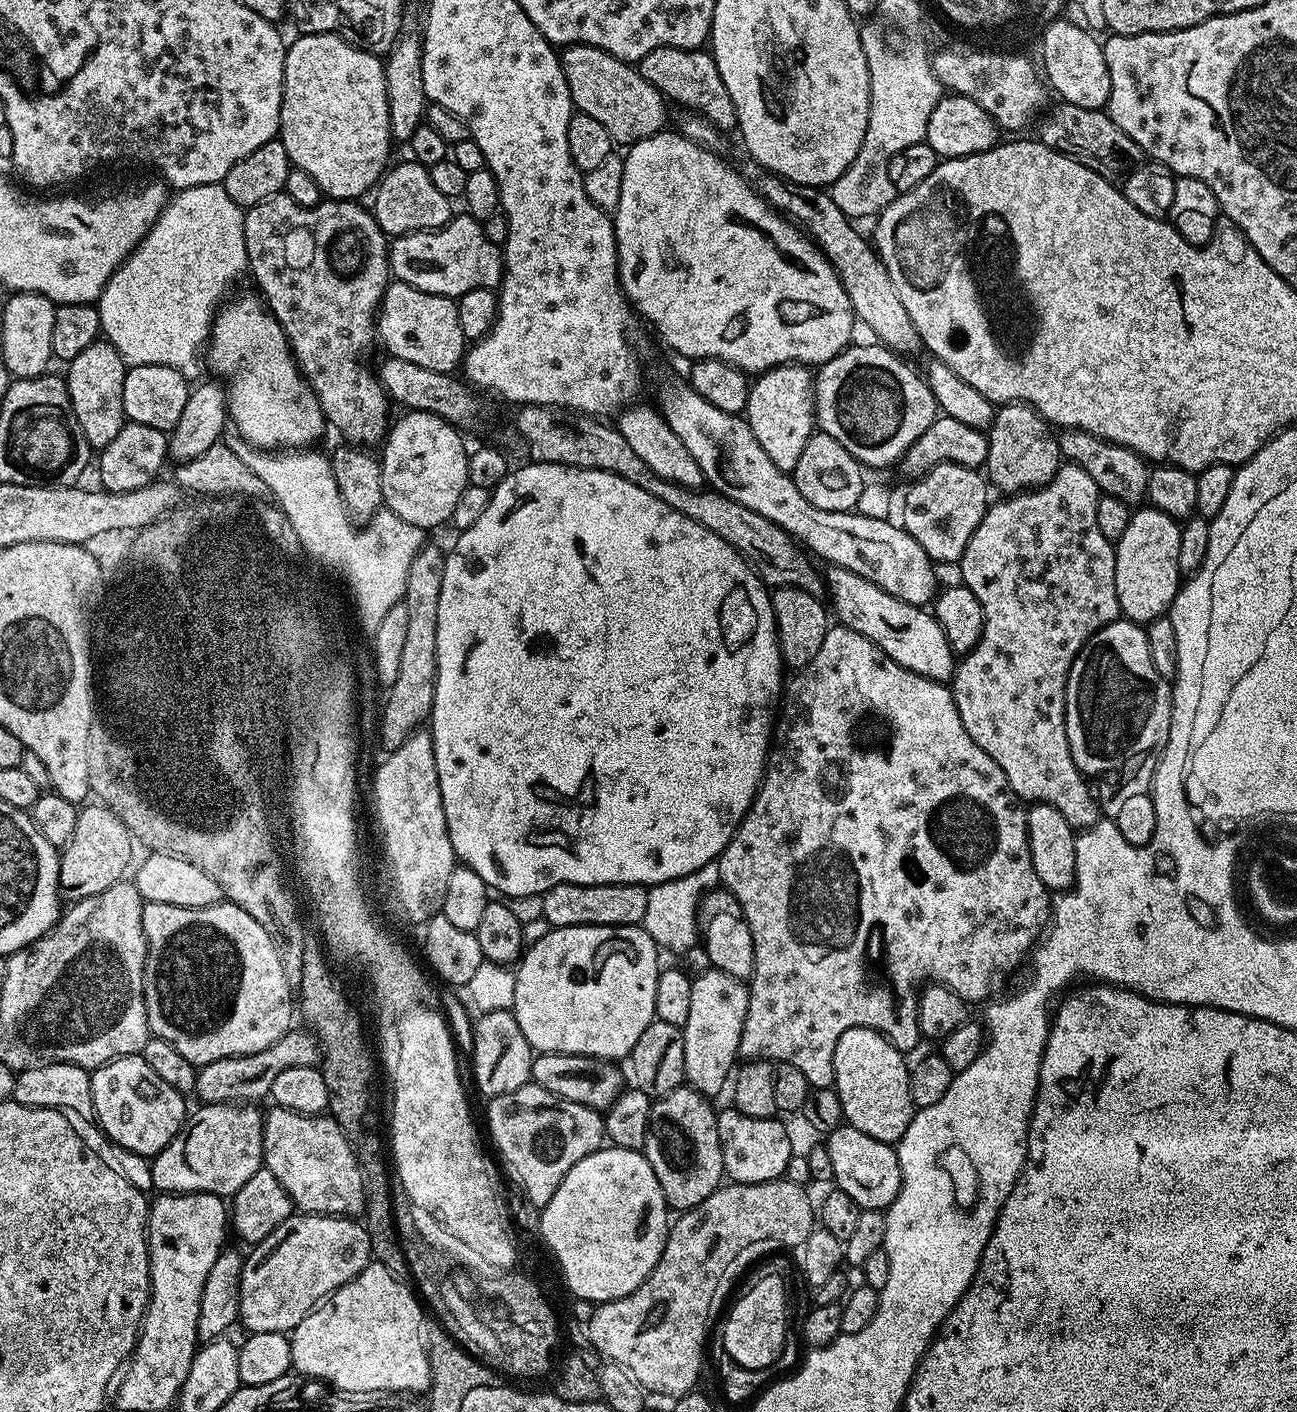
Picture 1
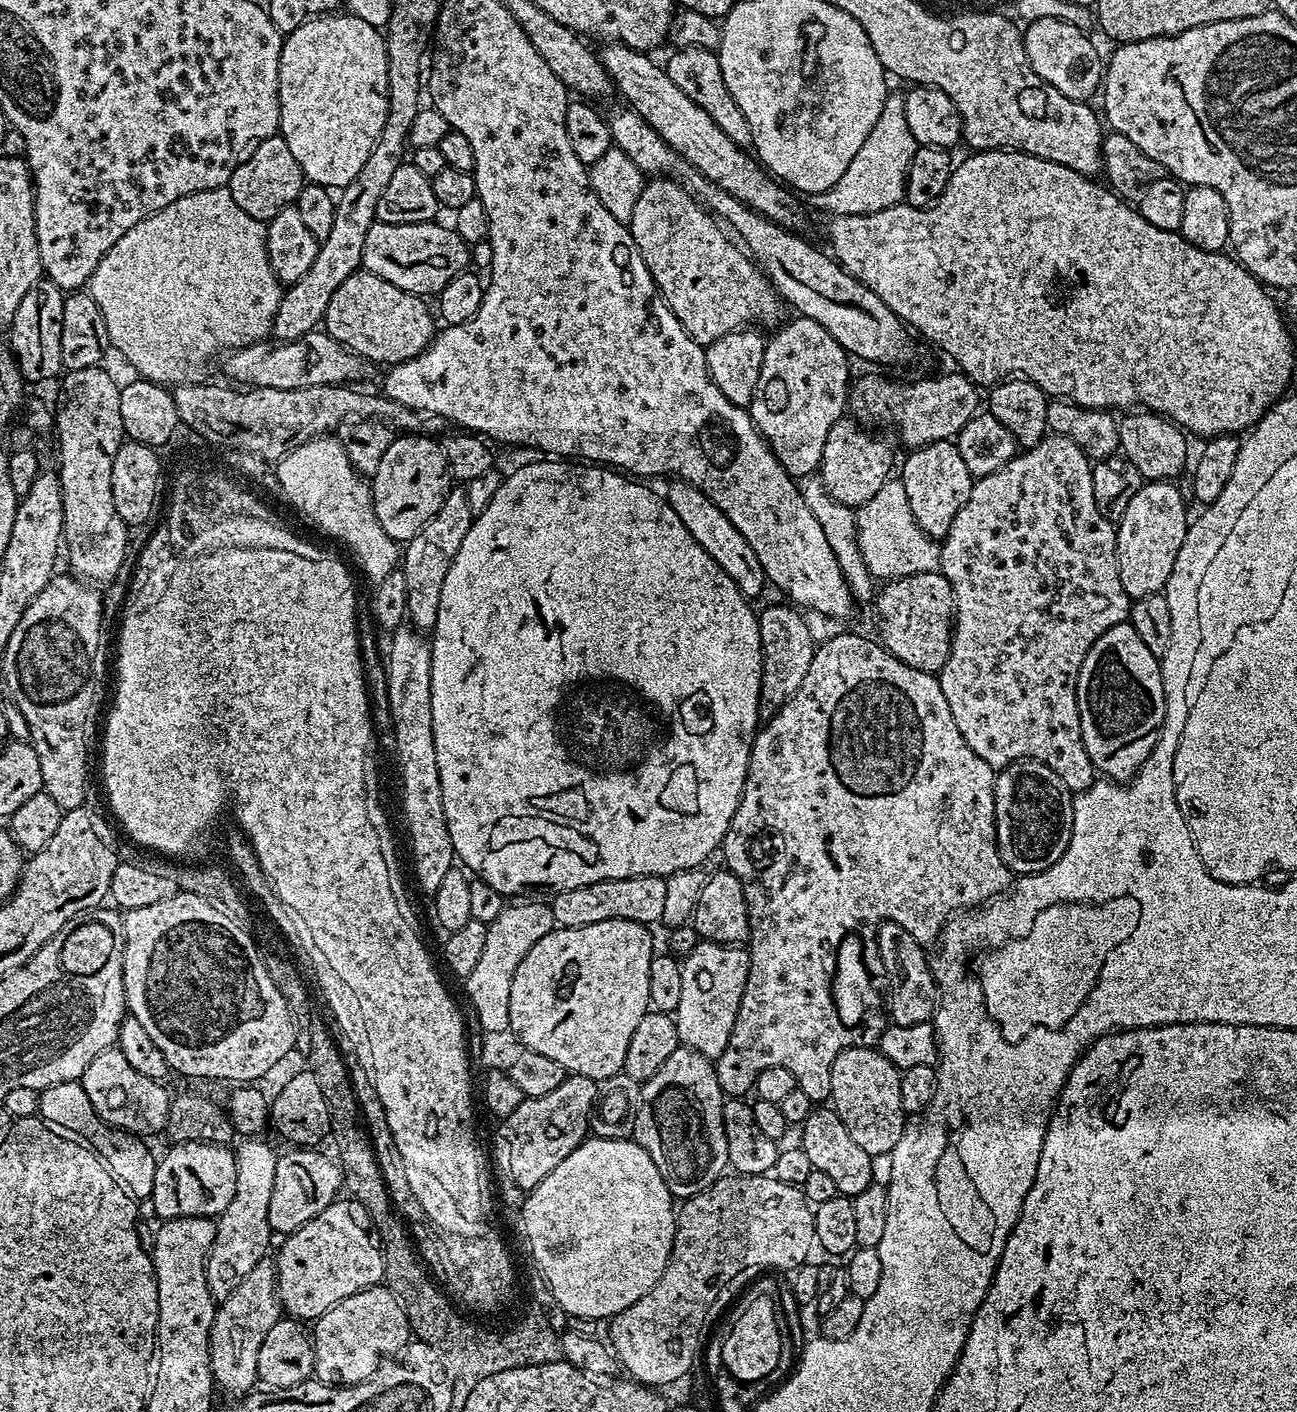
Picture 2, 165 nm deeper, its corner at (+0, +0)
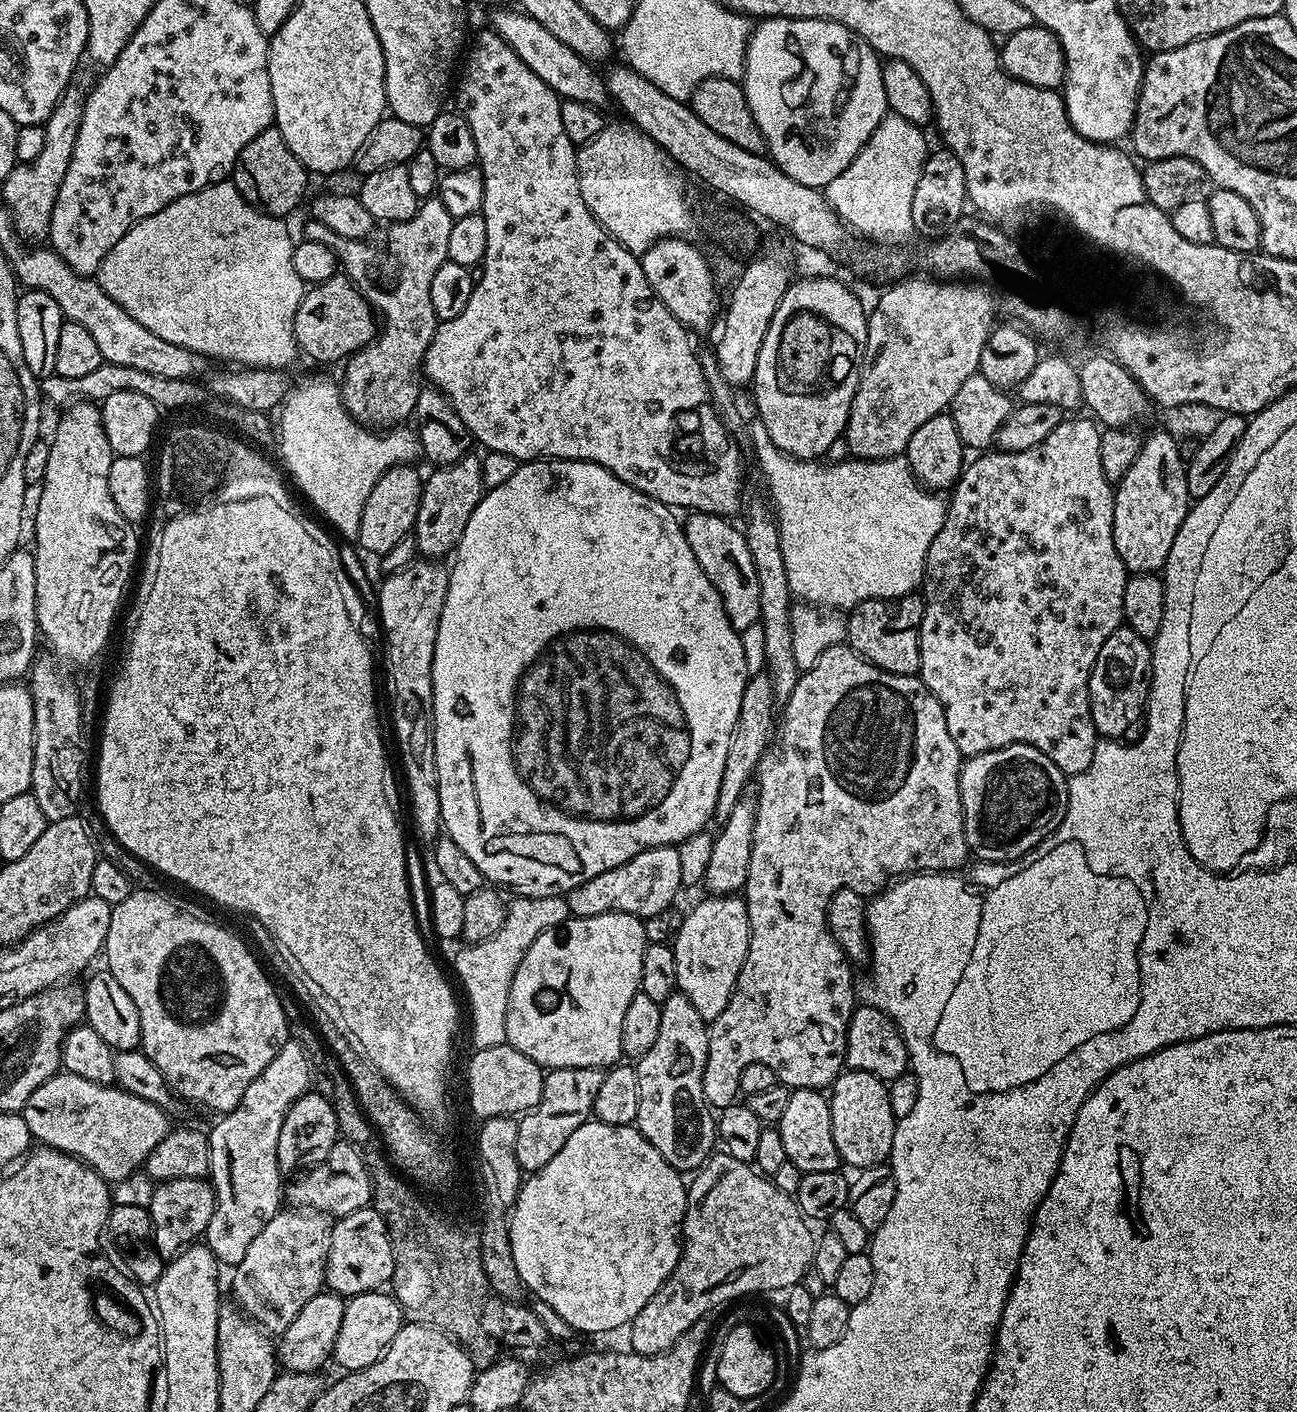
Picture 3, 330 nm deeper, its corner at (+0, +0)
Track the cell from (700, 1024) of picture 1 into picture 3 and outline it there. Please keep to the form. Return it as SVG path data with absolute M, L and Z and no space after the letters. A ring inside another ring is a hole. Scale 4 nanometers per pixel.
M709 895L707 899L686 912L672 949L674 962L678 962L677 989L690 998L694 1010L698 1010L706 1022L711 1022L726 1010L726 1002L730 1002L748 953L749 930L748 908L743 895Z

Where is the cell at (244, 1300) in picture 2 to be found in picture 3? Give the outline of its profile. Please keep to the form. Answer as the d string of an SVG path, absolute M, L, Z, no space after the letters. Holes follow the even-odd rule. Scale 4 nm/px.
M281 1210L262 1226L262 1234L250 1242L250 1250L246 1250L246 1258L235 1265L232 1276L232 1292L235 1303L241 1312L254 1323L259 1324L269 1334L279 1334L298 1318L298 1310L317 1296L326 1284L326 1269L328 1266L328 1251L330 1250L330 1234L333 1221L327 1212L311 1210Z

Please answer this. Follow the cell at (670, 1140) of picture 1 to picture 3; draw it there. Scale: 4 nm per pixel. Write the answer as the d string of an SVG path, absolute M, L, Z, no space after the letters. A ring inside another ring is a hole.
M677 990L672 993L666 1002L660 1005L661 1021L658 1025L658 1038L654 1046L646 1050L639 1060L635 1061L634 1067L638 1074L638 1114L634 1125L644 1135L646 1142L670 1162L677 1172L681 1174L695 1173L713 1155L718 1144L716 1134L717 1117L714 1110L706 1102L706 1094L702 1090L702 1074L706 1070L706 1058L708 1057L708 1029L709 1025L694 1010L690 998Z

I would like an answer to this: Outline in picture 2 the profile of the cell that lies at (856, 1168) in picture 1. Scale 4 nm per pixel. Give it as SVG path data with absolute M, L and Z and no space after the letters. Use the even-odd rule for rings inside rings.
M831 1106L813 1107L812 1113L805 1118L799 1129L799 1147L806 1150L806 1158L810 1158L813 1169L829 1176L834 1182L837 1193L841 1196L857 1196L874 1182L872 1164L874 1158L850 1138L850 1130L842 1126L842 1118L838 1118L835 1108Z

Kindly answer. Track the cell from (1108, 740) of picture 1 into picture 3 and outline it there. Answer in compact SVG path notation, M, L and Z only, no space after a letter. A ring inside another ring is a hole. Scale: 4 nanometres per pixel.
M1121 626L1102 642L1088 683L1090 714L1097 733L1104 738L1124 738L1132 727L1141 723L1148 702L1152 674L1152 650L1134 630Z

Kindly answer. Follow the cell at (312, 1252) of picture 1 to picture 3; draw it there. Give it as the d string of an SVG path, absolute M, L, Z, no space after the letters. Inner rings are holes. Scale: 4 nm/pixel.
M371 1206L354 1210L354 1214L339 1217L332 1225L330 1250L326 1269L326 1284L337 1296L351 1298L363 1292L383 1289L394 1274L394 1250L388 1233L388 1223Z

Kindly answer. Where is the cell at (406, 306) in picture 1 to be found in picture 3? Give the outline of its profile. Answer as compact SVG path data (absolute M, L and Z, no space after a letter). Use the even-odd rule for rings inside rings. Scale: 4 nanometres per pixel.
M337 274L321 284L311 285L305 291L293 319L296 347L312 360L332 364L335 360L344 362L356 351L362 350L378 331L378 320L372 305L344 274Z

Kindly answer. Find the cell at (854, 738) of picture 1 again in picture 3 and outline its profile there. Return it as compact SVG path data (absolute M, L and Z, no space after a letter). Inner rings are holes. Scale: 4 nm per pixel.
M847 643L831 646L818 658L812 669L801 672L800 680L794 686L794 694L790 694L790 698L782 706L782 715L778 720L778 740L779 736L780 752L765 752L760 759L760 767L754 773L754 788L755 784L757 788L754 792L754 842L750 846L750 874L742 889L744 905L748 908L748 953L736 979L730 1002L726 1002L726 1010L722 1010L722 1014L711 1021L708 1029L708 1057L706 1070L702 1074L702 1090L706 1094L706 1102L713 1110L729 1108L737 1103L742 1070L746 1070L750 1062L762 1062L762 1066L770 1066L777 1081L789 1090L827 1089L845 1071L844 1047L848 1037L848 1023L853 1010L858 1006L858 1000L852 989L853 965L846 959L840 943L828 928L827 906L835 892L849 888L868 898L881 891L893 878L917 872L954 872L963 869L970 860L960 797L962 757L958 746L954 746L954 738L950 738L950 730L946 730L944 707L920 680L919 675L903 676L882 670L849 648Z

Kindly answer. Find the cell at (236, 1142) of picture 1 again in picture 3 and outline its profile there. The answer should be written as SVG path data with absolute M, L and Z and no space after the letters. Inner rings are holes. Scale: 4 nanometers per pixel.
M178 1178L165 1180L155 1185L152 1201L146 1207L152 1216L151 1243L162 1257L177 1256L189 1244L199 1241L204 1231L210 1226L210 1218L214 1218L216 1191L204 1178Z

